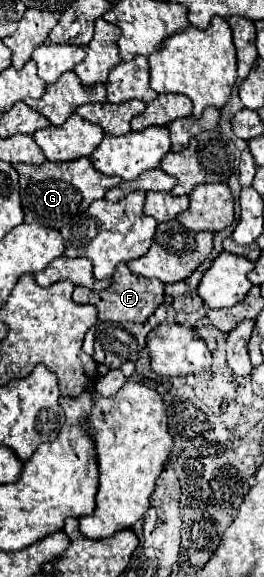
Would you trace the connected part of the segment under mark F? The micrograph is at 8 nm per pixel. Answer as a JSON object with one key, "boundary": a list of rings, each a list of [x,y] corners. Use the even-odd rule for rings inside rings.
{"boundary":[[[119,264],[119,268],[115,268],[113,282],[111,282],[111,286],[107,290],[95,292],[95,290],[77,286],[73,290],[73,300],[77,304],[93,304],[93,306],[97,306],[99,320],[103,320],[103,322],[147,322],[147,318],[165,300],[163,288],[165,288],[165,284],[161,280],[139,278],[127,268],[127,264]]]}

